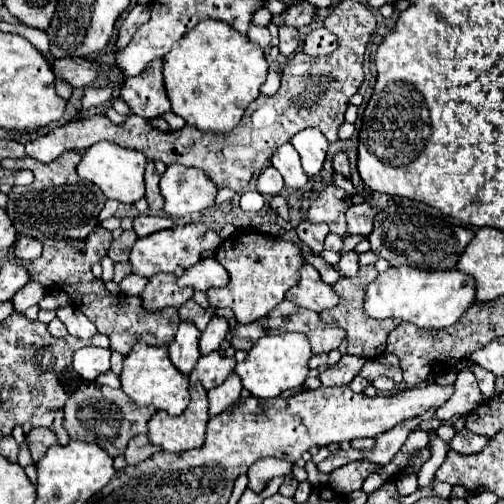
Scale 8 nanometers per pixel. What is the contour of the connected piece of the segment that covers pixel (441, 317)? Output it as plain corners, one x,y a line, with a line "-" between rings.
404,264
392,266
386,272
378,274
378,278
366,288
364,310
370,318
400,318
430,330
448,328
456,324
460,316
464,316
470,304
476,302
474,292
476,292
474,280
464,272
462,274
458,270
424,272

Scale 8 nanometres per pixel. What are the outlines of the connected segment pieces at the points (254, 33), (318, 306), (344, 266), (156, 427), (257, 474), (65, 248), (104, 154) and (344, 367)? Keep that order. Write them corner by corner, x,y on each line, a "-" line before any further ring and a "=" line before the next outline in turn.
250,26
250,30
248,30
248,38
252,40
252,42
256,42
256,44
260,44
260,48
268,48
270,46
270,32
268,32
268,28
266,26
=
304,264
300,274
302,274
300,284
286,292
286,300
294,302
300,308
314,310
314,312
322,312
322,310
338,304
336,292
332,290
332,286
328,286
320,280
320,274
314,266
=
354,250
342,254
338,270
342,272
342,276
356,276
356,272
358,272
358,256
356,256
=
200,384
190,386
190,404
180,416
170,416
158,410
148,422
148,440
152,444
162,446
164,452
184,452
192,448
200,448
204,444
204,430
208,424
208,392
200,388
=
264,458
264,460
258,460
250,470
248,470
248,488
256,494
260,494
268,482
272,478
278,478
278,476
288,476
292,472
292,464
284,462
284,460
278,460
278,458
=
96,226
94,232
80,246
74,246
66,240
46,238
42,242
44,244
42,256
28,264
28,278
40,282
46,290
48,284
58,286
58,290
64,290
72,298
72,304
76,304
76,308
84,312
84,316
96,326
96,330
110,338
110,350
116,350
122,356
126,356
138,340
150,346
170,344
180,324
176,308
166,308
162,312
144,312
142,300
138,296
126,296
126,294
112,296
104,288
104,282
92,274
92,264
100,262
106,256
112,240
114,240
112,232
100,226
=
98,142
82,154
82,160
76,170
82,180
94,182
104,192
106,198
132,204
144,196
144,166
146,166
146,162
148,162
146,156
136,150
120,148
118,144
110,144
110,142
=
342,356
340,362
324,372
320,372
320,382
324,386
342,386
342,384
350,384
352,378
360,372
360,368
364,366
364,358
358,356

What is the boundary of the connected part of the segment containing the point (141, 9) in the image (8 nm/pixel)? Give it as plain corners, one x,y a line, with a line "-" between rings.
148,2
148,4
136,4
136,6
128,12
126,20
124,20
124,22
122,22
122,26
120,26
120,34
118,34
116,50
122,50
122,48
132,40
134,32
136,32
142,24
146,24
146,22
148,22
150,8
152,8
152,6
150,6
150,2

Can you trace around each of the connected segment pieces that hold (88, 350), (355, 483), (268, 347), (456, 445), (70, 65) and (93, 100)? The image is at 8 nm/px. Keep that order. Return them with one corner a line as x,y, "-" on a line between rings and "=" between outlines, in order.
96,346
80,348
72,356
72,368
80,374
82,380
94,382
96,376
110,370
110,350
=
350,462
330,474
330,486
340,494
350,494
362,488
362,482
380,468
380,464
370,462
=
276,334
276,336
264,336
260,338
252,350
248,352
244,362
238,362
234,368
234,374
240,376
242,386
254,396
254,398
276,398
288,388
302,386
308,376
308,360
312,356
310,342
302,334
=
456,434
452,438
452,442
450,442
450,448
454,452
458,452
458,454
468,456
468,454
482,452
486,444
488,444
488,438
484,438
484,436
478,436
478,434
466,434
466,436
464,434
=
62,58
52,64
56,80
68,82
72,88
84,88
92,84
98,74
98,64
86,58
=
106,86
106,88
88,88
84,92
84,100
82,100
82,106
84,110
92,108
92,106
98,106
102,102
108,102
112,98
112,88

